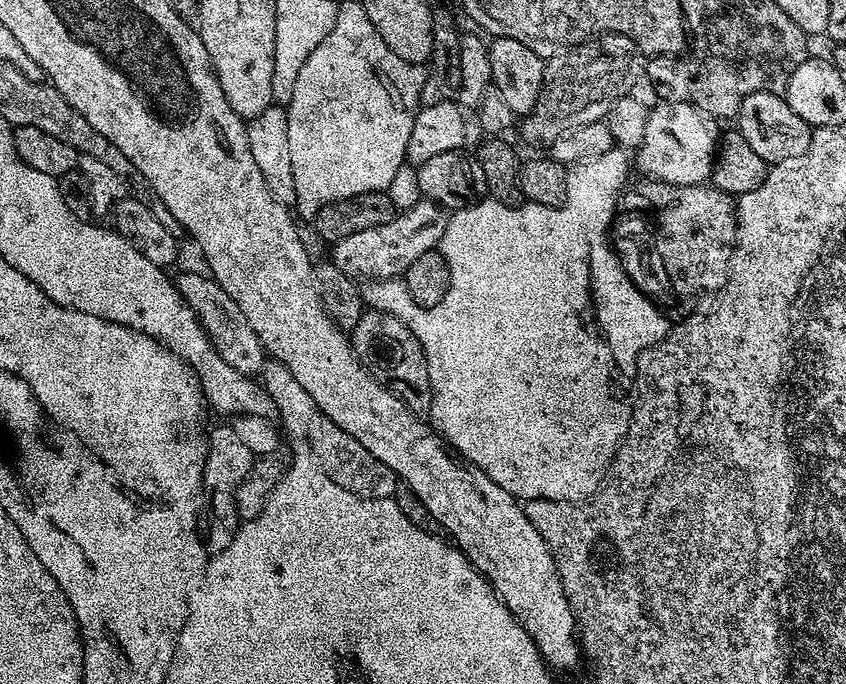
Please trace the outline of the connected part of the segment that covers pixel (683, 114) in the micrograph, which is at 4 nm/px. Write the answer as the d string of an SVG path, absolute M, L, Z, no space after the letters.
M656 102L648 108L648 117L645 124L645 136L639 148L634 152L634 164L645 172L645 177L661 184L677 184L690 186L691 184L703 185L712 175L712 166L722 139L722 128L717 121L701 108L696 108L686 102Z

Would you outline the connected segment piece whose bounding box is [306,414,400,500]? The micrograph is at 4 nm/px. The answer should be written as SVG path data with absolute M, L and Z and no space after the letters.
M315 415L308 424L306 442L317 464L332 482L364 500L391 499L400 486L396 475L385 463L380 463L362 443L347 434L328 418Z

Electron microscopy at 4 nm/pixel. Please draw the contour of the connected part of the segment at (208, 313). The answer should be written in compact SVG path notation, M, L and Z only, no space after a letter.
M184 272L180 277L175 277L174 283L181 298L195 310L198 322L206 330L216 352L234 370L238 370L243 376L259 375L266 363L266 353L258 334L254 334L250 322L246 322L246 314L238 310L238 302L234 302L234 298L230 298L230 294L226 294L226 290L222 290L222 286L218 286L211 275L201 272Z

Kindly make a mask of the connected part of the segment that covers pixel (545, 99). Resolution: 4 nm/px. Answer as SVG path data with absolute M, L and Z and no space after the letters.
M606 32L599 38L589 38L583 44L577 44L575 48L557 51L544 65L544 89L540 91L534 110L519 121L520 132L532 144L551 146L554 138L562 134L562 130L566 130L573 121L585 115L583 112L587 108L587 119L604 120L611 107L620 98L629 95L639 80L642 80L641 50L634 41L617 32Z

